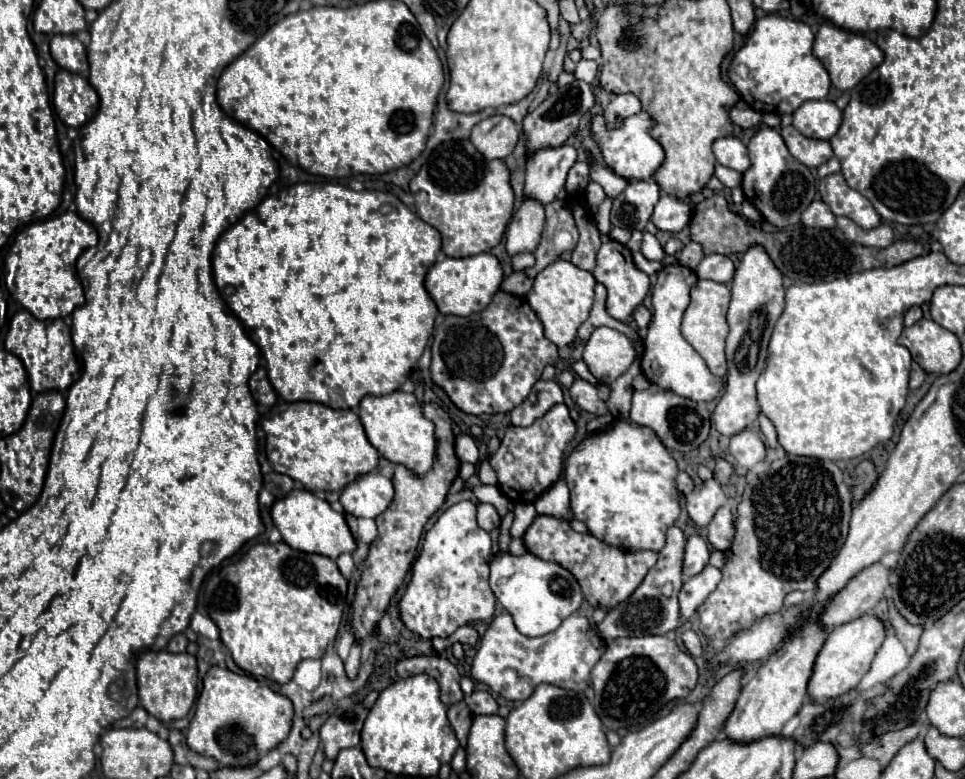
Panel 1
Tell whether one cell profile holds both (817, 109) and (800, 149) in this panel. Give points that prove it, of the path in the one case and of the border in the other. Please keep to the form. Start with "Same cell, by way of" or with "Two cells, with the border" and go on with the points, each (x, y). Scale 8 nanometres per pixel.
Two cells, with the border (792, 125), (794, 125), (794, 128), (796, 128), (798, 132), (801, 132), (802, 134), (804, 134), (804, 136), (807, 136), (808, 138), (830, 141)

